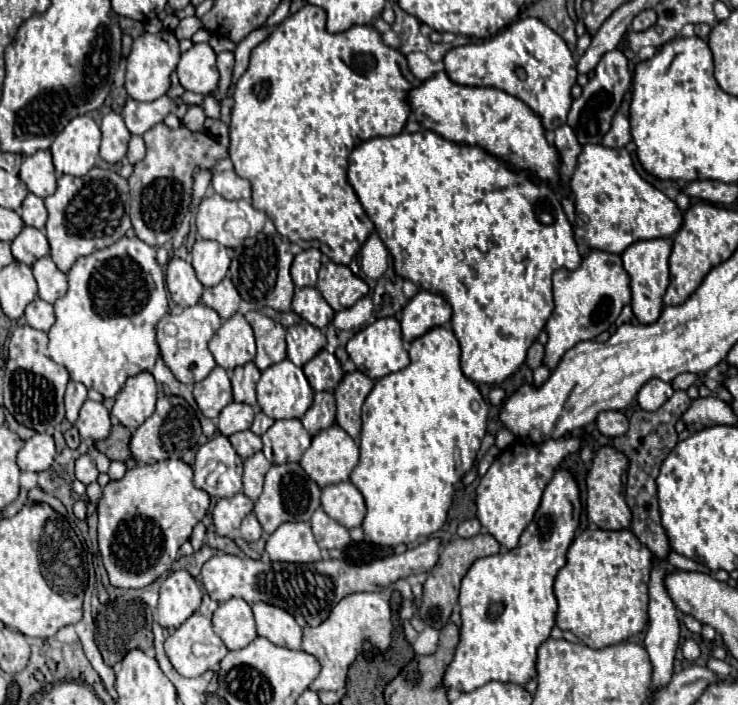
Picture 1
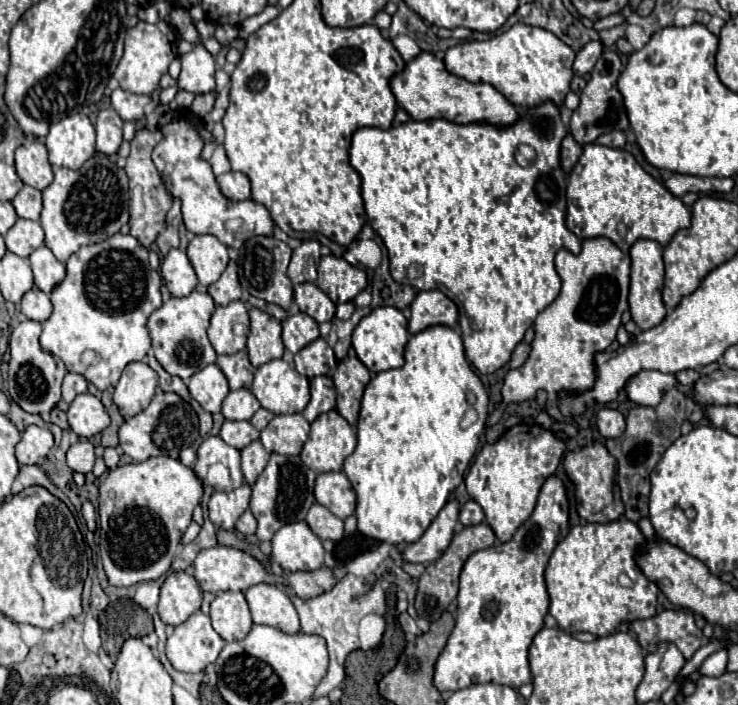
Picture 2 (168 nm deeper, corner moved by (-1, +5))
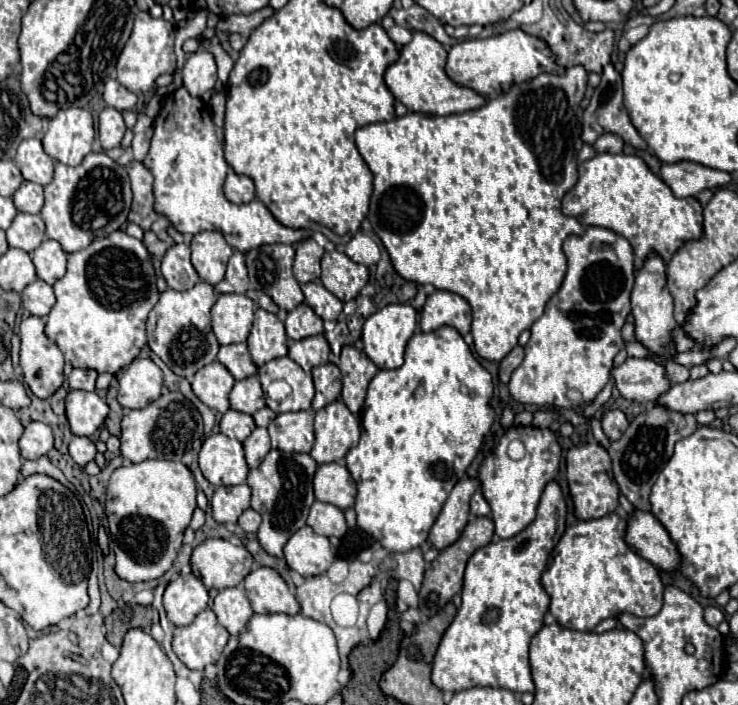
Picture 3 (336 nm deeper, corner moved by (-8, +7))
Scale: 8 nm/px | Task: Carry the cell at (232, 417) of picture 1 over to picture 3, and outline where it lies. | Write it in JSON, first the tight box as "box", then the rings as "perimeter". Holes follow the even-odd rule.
{"box":[230,377,266,415],"perimeter":[[[248,377],[244,381],[238,381],[230,391],[230,409],[254,415],[262,407],[266,407],[266,403],[258,377]]]}

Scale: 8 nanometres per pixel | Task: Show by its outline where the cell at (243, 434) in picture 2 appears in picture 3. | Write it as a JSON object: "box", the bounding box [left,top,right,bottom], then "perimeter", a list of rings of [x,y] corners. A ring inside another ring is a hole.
{"box":[220,409,256,441],"perimeter":[[[234,409],[226,411],[220,421],[220,431],[224,435],[228,435],[230,439],[238,439],[238,441],[244,441],[254,429],[256,429],[254,419],[246,413],[238,413]]]}

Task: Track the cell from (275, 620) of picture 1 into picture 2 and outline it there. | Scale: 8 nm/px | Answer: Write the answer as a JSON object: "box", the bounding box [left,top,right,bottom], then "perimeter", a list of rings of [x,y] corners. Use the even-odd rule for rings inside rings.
{"box":[245,583,301,633],"perimeter":[[[259,583],[245,591],[245,599],[249,603],[253,623],[277,627],[283,633],[297,633],[301,629],[293,601],[283,589],[269,583]]]}

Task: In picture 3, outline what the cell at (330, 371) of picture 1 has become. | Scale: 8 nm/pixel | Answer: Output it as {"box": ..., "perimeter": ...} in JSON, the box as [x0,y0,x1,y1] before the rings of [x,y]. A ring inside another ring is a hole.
{"box":[288,335,330,373],"perimeter":[[[324,335],[306,337],[302,341],[290,341],[288,357],[294,359],[306,373],[318,365],[326,365],[330,357],[330,345]]]}

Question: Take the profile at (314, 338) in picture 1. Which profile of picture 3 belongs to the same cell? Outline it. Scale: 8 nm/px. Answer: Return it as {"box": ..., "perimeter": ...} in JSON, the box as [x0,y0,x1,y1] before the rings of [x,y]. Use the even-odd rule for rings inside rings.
{"box":[286,303,324,341],"perimeter":[[[306,303],[298,305],[294,311],[288,313],[286,335],[292,341],[300,341],[304,337],[312,337],[312,335],[320,335],[320,333],[324,333],[322,319]]]}

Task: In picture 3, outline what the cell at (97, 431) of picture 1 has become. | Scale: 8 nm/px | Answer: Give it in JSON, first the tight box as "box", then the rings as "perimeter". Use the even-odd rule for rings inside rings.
{"box":[66,391,108,437],"perimeter":[[[70,391],[66,397],[66,415],[74,435],[92,437],[108,419],[108,405],[98,393]]]}

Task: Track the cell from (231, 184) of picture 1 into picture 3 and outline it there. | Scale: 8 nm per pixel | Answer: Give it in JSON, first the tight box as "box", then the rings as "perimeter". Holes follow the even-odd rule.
{"box":[224,169,254,203],"perimeter":[[[230,169],[224,183],[224,193],[232,203],[248,203],[254,199],[254,181]]]}

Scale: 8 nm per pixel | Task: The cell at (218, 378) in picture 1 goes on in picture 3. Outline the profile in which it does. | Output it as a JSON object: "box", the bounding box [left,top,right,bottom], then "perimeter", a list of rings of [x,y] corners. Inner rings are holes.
{"box":[192,361,234,413],"perimeter":[[[218,361],[198,369],[198,373],[194,375],[194,381],[192,381],[192,389],[194,389],[196,397],[204,405],[208,405],[210,409],[220,411],[220,413],[226,413],[230,409],[228,395],[230,395],[232,387],[234,387],[234,377]]]}

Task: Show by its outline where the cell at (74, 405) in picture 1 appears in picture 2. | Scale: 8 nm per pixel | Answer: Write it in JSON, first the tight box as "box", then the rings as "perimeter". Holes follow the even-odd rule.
{"box":[63,373,87,403],"perimeter":[[[67,373],[63,379],[63,399],[71,403],[79,393],[87,393],[87,379],[77,373]]]}

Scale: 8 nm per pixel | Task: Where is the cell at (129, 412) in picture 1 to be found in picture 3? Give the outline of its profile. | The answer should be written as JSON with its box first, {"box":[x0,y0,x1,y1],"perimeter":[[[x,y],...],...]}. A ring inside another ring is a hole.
{"box":[118,359,162,409],"perimeter":[[[134,359],[118,381],[118,403],[126,409],[144,409],[160,397],[162,371],[150,359]]]}

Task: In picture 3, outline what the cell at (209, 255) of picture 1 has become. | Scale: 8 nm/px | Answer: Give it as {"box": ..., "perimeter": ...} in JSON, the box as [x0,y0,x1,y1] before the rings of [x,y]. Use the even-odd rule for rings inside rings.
{"box":[192,231,232,285],"perimeter":[[[202,231],[192,239],[192,265],[200,279],[210,285],[222,281],[230,255],[232,247],[218,231]]]}

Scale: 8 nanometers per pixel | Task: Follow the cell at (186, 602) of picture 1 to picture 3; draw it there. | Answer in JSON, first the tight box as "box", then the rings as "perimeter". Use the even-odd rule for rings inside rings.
{"box":[164,573,208,627],"perimeter":[[[192,573],[186,577],[182,575],[176,577],[174,581],[168,583],[164,591],[166,615],[178,627],[192,623],[192,619],[200,611],[204,611],[206,605],[208,605],[208,589]]]}

